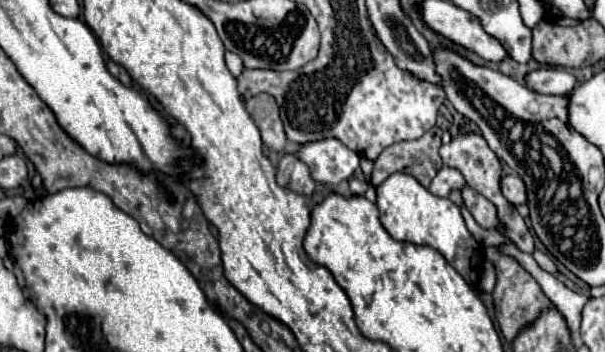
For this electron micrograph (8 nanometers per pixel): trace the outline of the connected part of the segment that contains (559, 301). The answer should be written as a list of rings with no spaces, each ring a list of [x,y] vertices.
[[[499,244],[497,246],[501,254],[507,254],[511,258],[515,258],[541,286],[541,290],[545,292],[545,296],[553,302],[553,306],[563,314],[563,318],[567,320],[571,332],[577,332],[579,330],[579,324],[581,324],[581,308],[585,306],[587,302],[587,296],[583,294],[577,294],[577,292],[571,292],[565,284],[561,284],[553,274],[541,270],[537,266],[537,262],[533,260],[531,254],[527,252],[521,252],[517,250],[513,244]]]

